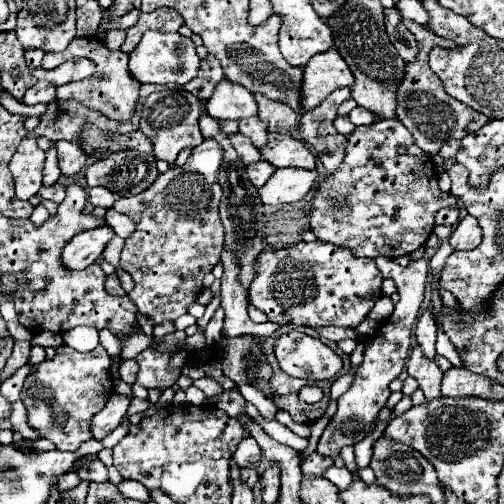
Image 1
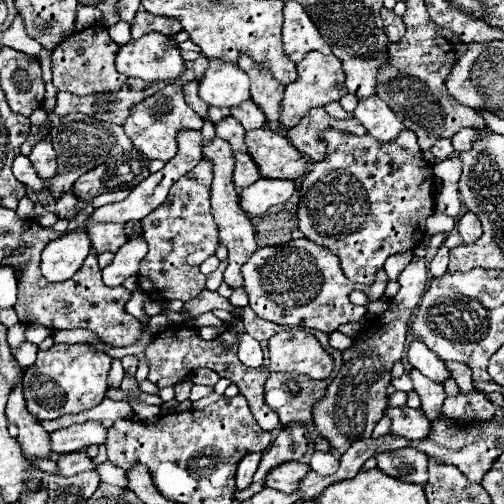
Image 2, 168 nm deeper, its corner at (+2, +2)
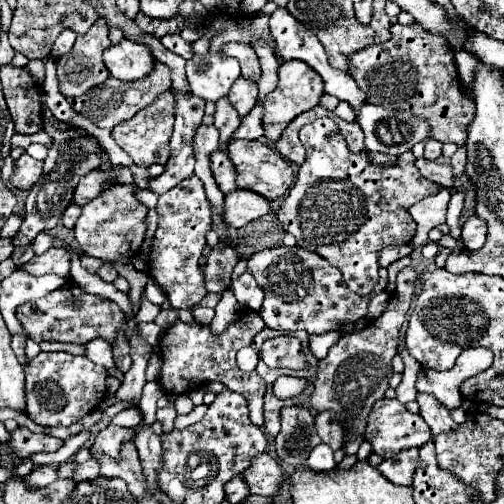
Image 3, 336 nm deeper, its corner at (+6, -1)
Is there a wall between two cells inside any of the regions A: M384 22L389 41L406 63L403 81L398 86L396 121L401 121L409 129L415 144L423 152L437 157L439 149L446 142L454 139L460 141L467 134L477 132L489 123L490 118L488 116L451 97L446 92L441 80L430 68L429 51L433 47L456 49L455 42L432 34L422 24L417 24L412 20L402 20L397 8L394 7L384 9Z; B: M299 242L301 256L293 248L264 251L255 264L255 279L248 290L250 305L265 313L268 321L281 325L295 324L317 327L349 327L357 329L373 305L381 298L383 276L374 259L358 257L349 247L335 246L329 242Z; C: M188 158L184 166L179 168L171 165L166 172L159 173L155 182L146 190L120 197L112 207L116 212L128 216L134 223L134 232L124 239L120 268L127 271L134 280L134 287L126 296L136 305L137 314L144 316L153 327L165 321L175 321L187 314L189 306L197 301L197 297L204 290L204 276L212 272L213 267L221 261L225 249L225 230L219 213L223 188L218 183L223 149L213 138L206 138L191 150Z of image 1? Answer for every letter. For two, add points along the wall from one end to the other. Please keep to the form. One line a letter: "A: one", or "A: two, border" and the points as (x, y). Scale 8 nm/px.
A: two, border (404, 21), (404, 25), (414, 36), (418, 44), (414, 60), (406, 64)
B: one
C: one

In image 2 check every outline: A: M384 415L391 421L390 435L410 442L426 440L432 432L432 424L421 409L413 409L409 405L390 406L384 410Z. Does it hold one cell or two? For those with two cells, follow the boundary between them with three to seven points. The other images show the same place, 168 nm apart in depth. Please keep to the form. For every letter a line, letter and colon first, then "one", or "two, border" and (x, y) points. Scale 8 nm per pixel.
A: one

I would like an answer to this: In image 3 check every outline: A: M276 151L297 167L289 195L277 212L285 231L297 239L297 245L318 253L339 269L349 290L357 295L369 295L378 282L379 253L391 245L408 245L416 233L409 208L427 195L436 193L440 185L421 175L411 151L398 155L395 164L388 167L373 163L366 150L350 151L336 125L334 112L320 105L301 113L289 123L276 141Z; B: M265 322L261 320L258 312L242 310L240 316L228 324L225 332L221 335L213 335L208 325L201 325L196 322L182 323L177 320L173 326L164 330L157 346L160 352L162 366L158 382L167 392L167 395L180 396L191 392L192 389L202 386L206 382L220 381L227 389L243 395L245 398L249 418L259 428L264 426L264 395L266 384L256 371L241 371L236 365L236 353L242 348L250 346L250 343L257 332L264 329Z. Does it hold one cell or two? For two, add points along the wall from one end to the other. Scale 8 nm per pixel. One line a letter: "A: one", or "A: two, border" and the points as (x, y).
A: two, border (333, 117), (316, 118), (298, 132), (305, 148), (305, 158), (297, 167)
B: one

